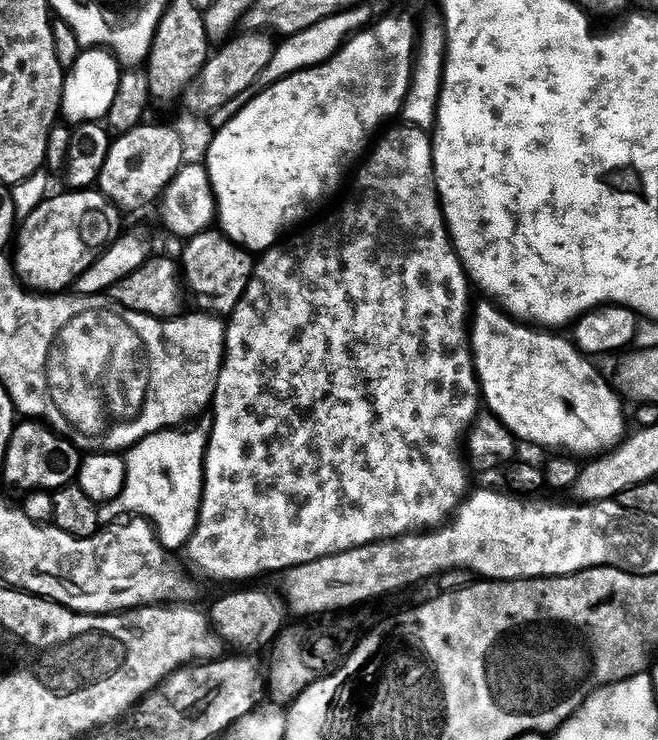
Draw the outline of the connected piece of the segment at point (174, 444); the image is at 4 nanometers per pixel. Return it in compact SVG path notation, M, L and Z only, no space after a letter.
M207 423L199 424L183 430L156 432L133 444L126 452L128 473L124 479L122 504L129 508L129 513L143 516L156 529L160 543L169 550L183 549L200 521L200 499L204 497L204 456L208 453L210 428Z

